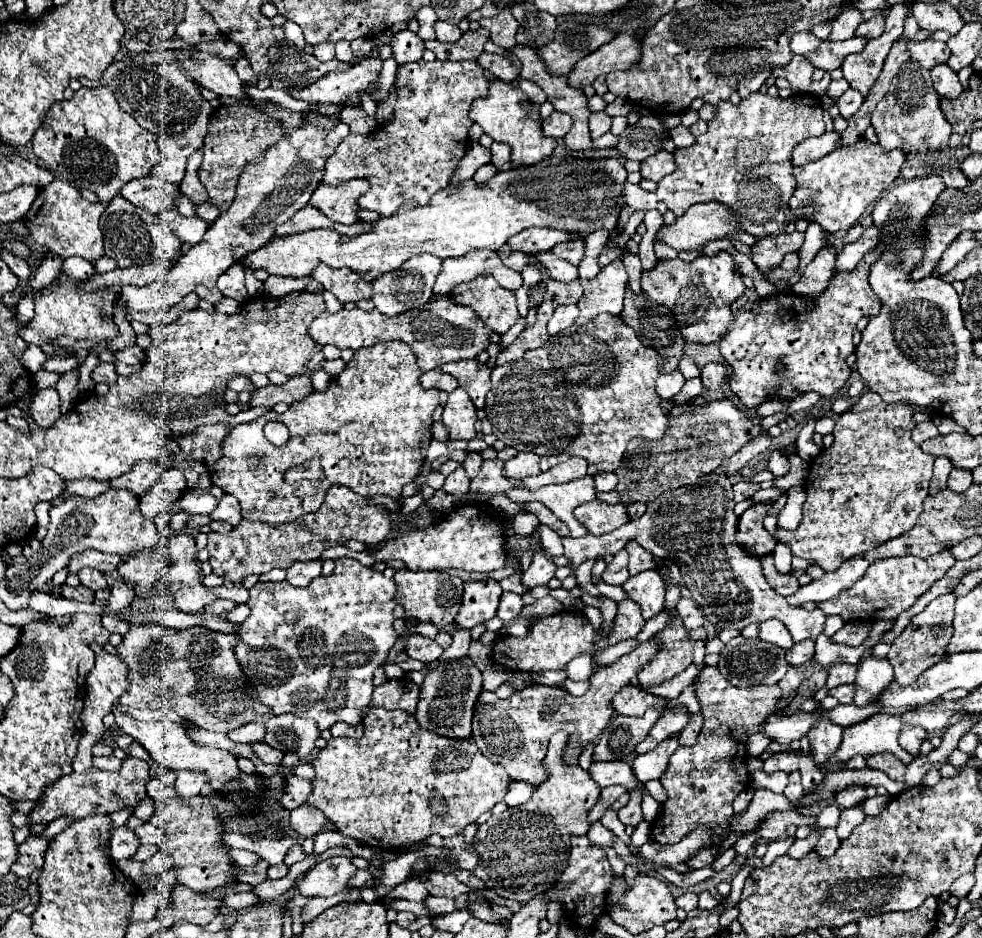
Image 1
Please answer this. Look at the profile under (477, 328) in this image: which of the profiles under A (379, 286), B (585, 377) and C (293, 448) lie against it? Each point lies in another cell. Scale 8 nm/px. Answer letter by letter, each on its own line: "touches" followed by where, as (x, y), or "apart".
A: touches (400, 312)
B: apart
C: touches (397, 340)

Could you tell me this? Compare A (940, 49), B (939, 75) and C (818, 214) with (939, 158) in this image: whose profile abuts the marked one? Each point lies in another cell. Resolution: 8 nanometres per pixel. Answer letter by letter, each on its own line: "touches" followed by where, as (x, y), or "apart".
A: touches (919, 64)
B: touches (933, 85)
C: touches (894, 150)

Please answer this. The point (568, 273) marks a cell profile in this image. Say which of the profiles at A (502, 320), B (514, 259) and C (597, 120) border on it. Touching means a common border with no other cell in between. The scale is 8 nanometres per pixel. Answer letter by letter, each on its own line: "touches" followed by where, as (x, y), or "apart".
A: apart
B: touches (543, 264)
C: apart

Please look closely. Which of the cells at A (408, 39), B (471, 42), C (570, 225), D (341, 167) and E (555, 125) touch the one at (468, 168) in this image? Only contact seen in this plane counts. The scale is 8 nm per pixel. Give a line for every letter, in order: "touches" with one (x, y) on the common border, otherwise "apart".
A: apart
B: apart
C: touches (460, 184)
D: touches (458, 163)
E: apart

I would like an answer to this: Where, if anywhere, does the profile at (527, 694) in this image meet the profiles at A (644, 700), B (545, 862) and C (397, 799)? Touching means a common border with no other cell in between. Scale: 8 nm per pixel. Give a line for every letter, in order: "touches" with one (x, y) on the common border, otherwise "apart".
A: touches (613, 697)
B: touches (563, 755)
C: touches (490, 758)

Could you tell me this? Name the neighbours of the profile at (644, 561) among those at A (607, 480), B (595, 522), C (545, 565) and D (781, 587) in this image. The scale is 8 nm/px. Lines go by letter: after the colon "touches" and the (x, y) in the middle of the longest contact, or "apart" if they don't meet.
A: apart
B: apart
C: apart
D: apart

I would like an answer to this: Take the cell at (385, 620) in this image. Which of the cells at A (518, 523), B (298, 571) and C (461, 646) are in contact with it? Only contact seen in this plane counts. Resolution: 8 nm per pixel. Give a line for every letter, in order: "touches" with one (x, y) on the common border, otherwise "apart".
A: apart
B: touches (301, 586)
C: apart

